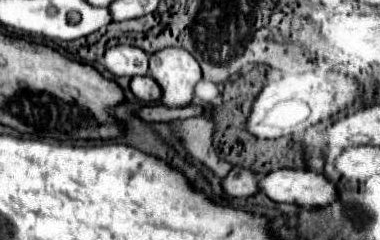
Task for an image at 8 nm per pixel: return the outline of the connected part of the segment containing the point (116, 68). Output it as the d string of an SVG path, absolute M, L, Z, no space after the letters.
M116 45L104 53L104 67L114 77L148 75L148 55L130 45Z

